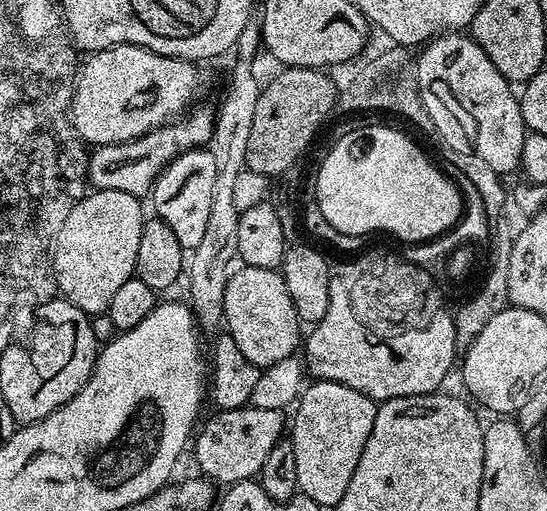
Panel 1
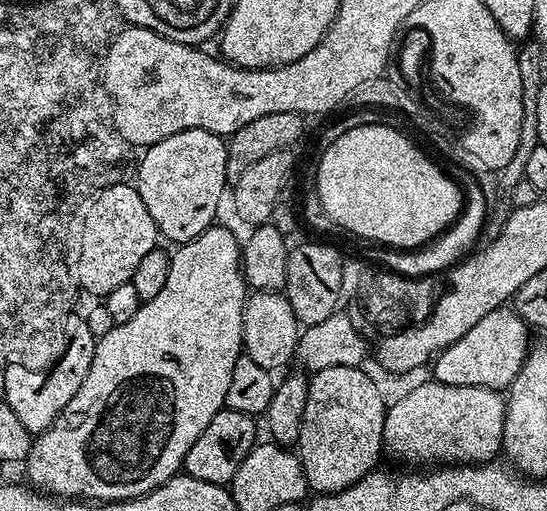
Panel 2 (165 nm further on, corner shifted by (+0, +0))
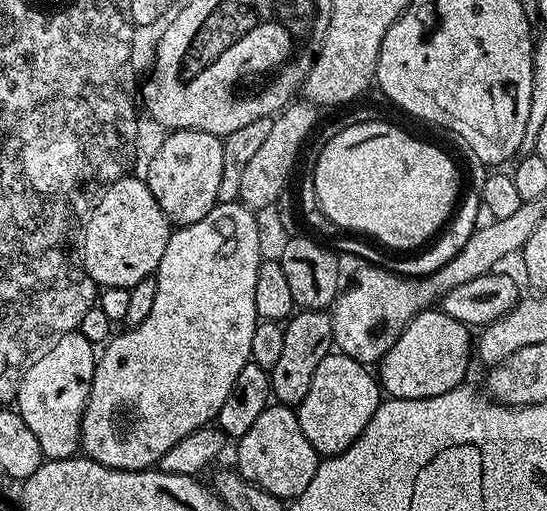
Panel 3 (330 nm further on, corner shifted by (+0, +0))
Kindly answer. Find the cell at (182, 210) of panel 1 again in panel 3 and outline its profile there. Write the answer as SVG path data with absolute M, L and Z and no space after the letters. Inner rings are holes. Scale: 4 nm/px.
M181 128L167 133L160 149L152 156L148 164L146 183L154 202L166 214L169 225L183 226L206 218L210 210L218 203L218 182L222 182L222 146L221 137L206 134L202 130Z

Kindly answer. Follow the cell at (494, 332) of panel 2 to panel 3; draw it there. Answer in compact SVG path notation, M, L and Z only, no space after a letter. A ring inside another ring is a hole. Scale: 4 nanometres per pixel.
M425 310L419 312L402 330L398 342L390 346L390 350L378 362L378 383L393 400L409 400L410 398L434 398L438 394L446 394L450 390L461 387L465 383L464 375L468 372L468 359L474 356L474 340L468 337L469 325L450 318L443 310Z

